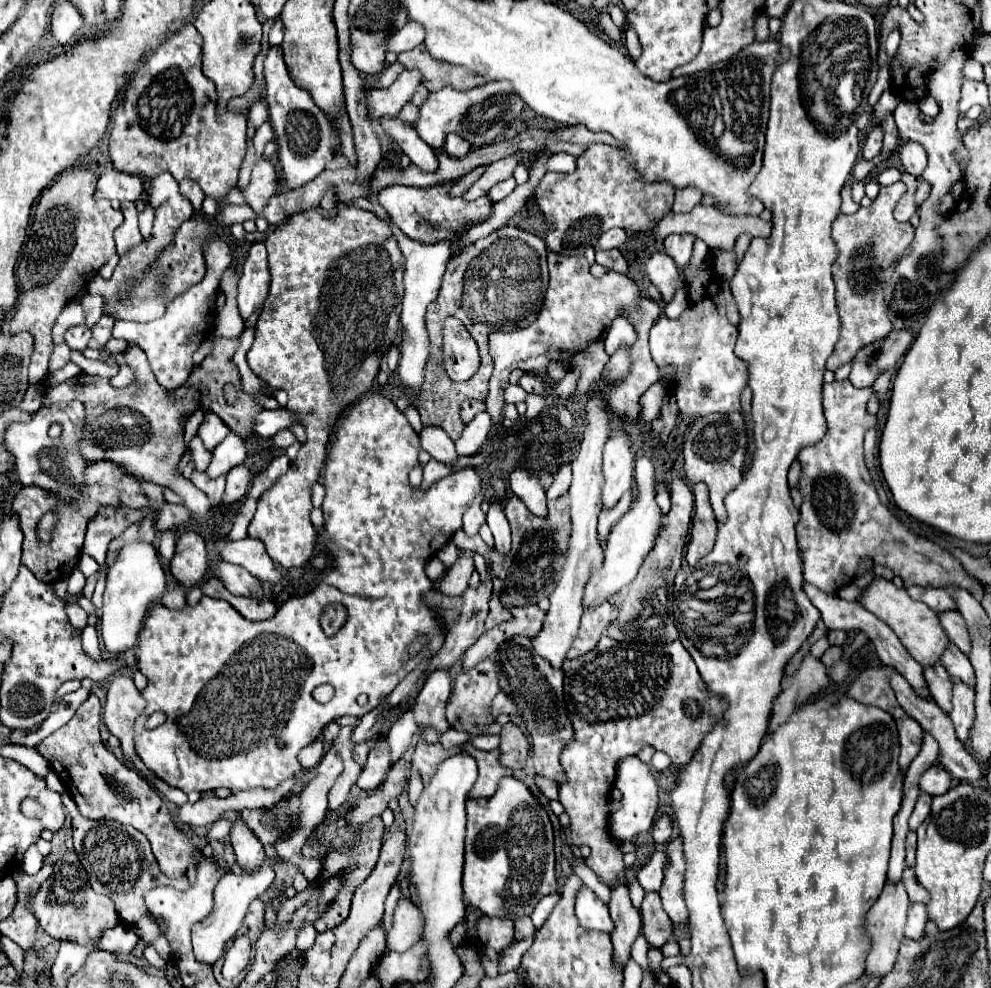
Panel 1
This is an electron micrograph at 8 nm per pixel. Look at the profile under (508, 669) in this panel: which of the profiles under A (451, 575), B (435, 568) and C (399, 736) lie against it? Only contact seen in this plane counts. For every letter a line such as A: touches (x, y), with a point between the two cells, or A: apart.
A: apart
B: apart
C: apart

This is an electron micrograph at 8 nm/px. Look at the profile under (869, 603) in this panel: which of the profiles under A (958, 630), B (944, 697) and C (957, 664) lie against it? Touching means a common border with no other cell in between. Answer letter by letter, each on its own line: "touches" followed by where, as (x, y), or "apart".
A: touches (942, 627)
B: touches (932, 664)
C: touches (943, 651)

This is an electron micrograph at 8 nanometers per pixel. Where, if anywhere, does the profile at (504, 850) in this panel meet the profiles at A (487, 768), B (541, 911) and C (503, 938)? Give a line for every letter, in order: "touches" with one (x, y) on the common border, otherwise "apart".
A: touches (494, 792)
B: touches (538, 901)
C: touches (496, 915)

